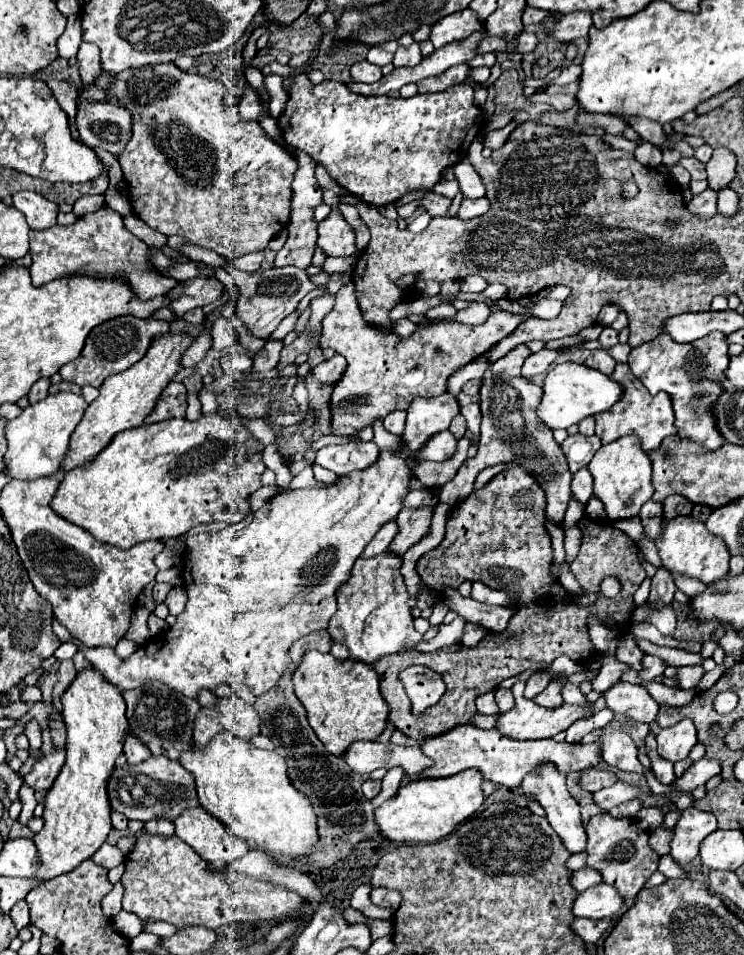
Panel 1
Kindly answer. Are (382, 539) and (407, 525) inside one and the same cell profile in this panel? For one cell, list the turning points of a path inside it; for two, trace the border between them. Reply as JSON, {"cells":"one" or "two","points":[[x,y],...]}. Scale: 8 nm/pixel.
{"cells":"two","points":[[388,550],[388,547],[390,546],[392,539],[394,539],[396,533],[398,533],[398,526],[396,520]]}

